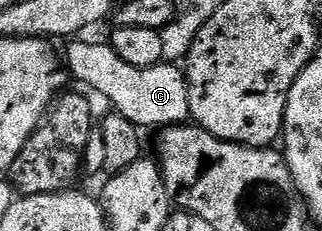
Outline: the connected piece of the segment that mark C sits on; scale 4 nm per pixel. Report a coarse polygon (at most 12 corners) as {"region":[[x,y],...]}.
{"region":[[67,43],[65,67],[142,130],[191,119],[177,63]]}

